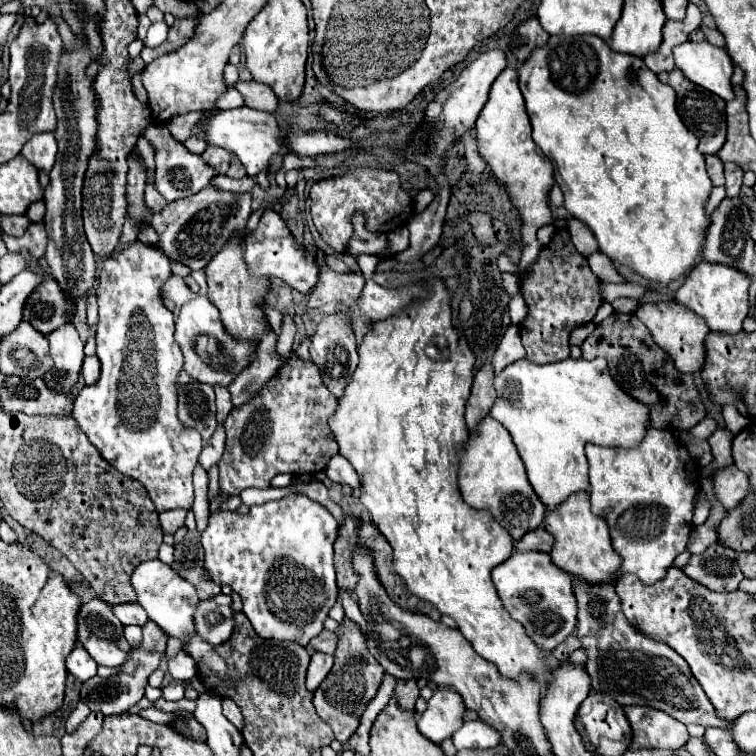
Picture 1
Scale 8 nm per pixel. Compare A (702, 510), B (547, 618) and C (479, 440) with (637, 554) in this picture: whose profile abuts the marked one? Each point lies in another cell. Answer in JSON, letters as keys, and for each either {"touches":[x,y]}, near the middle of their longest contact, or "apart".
{"A":{"touches":[694,509]},"B":"apart","C":"apart"}

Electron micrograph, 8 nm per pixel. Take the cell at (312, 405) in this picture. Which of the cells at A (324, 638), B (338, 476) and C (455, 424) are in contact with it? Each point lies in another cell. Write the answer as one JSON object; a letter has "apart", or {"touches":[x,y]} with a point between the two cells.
{"A":"apart","B":{"touches":[329,460]},"C":{"touches":[330,427]}}

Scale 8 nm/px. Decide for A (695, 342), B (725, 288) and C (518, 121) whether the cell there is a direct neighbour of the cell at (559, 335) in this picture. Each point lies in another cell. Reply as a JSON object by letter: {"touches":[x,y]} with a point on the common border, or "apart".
{"A":"apart","B":"apart","C":{"touches":[534,263]}}

